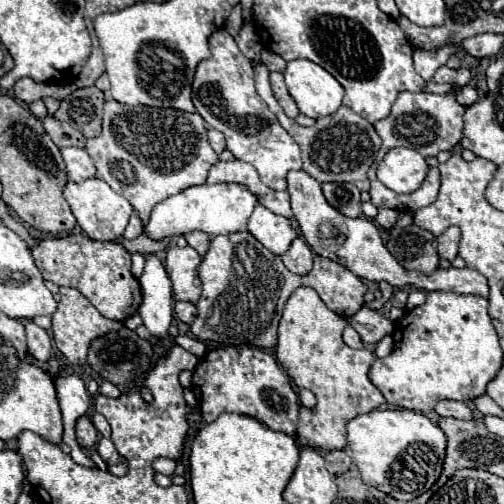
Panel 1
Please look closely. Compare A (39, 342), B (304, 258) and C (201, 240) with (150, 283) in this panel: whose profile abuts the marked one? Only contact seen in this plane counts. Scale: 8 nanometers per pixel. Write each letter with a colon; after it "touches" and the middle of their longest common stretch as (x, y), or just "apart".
A: apart
B: apart
C: apart

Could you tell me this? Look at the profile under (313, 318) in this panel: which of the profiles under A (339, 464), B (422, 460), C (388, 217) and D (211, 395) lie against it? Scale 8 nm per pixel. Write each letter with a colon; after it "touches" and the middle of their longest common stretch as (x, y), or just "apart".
A: touches (333, 449)
B: touches (356, 417)
C: apart
D: touches (284, 370)

